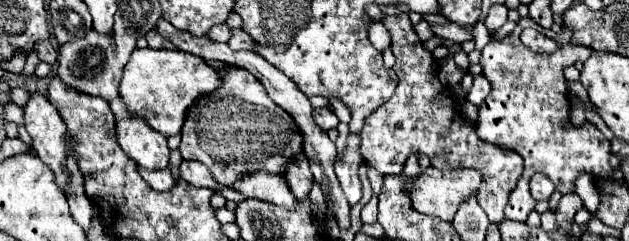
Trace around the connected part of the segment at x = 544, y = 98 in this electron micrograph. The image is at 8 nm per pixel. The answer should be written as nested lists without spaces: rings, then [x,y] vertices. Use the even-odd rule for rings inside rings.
[[[523,18],[501,42],[493,42],[491,38],[491,42],[485,46],[481,66],[483,76],[491,82],[491,94],[485,98],[485,104],[481,104],[475,124],[475,132],[483,142],[513,150],[523,158],[525,170],[515,190],[509,194],[509,202],[505,206],[505,218],[515,222],[525,222],[527,216],[535,210],[535,200],[529,192],[529,180],[535,172],[545,174],[561,194],[575,190],[575,178],[579,172],[601,178],[613,176],[613,168],[609,164],[609,140],[593,124],[585,122],[581,128],[569,124],[563,128],[563,122],[569,120],[569,90],[565,84],[563,68],[573,66],[577,60],[585,60],[593,50],[569,42],[571,36],[565,32],[565,28],[557,36],[551,30],[537,28],[541,34],[555,38],[560,49],[550,54],[531,52],[519,40],[523,28],[537,28],[537,24],[529,18]]]

